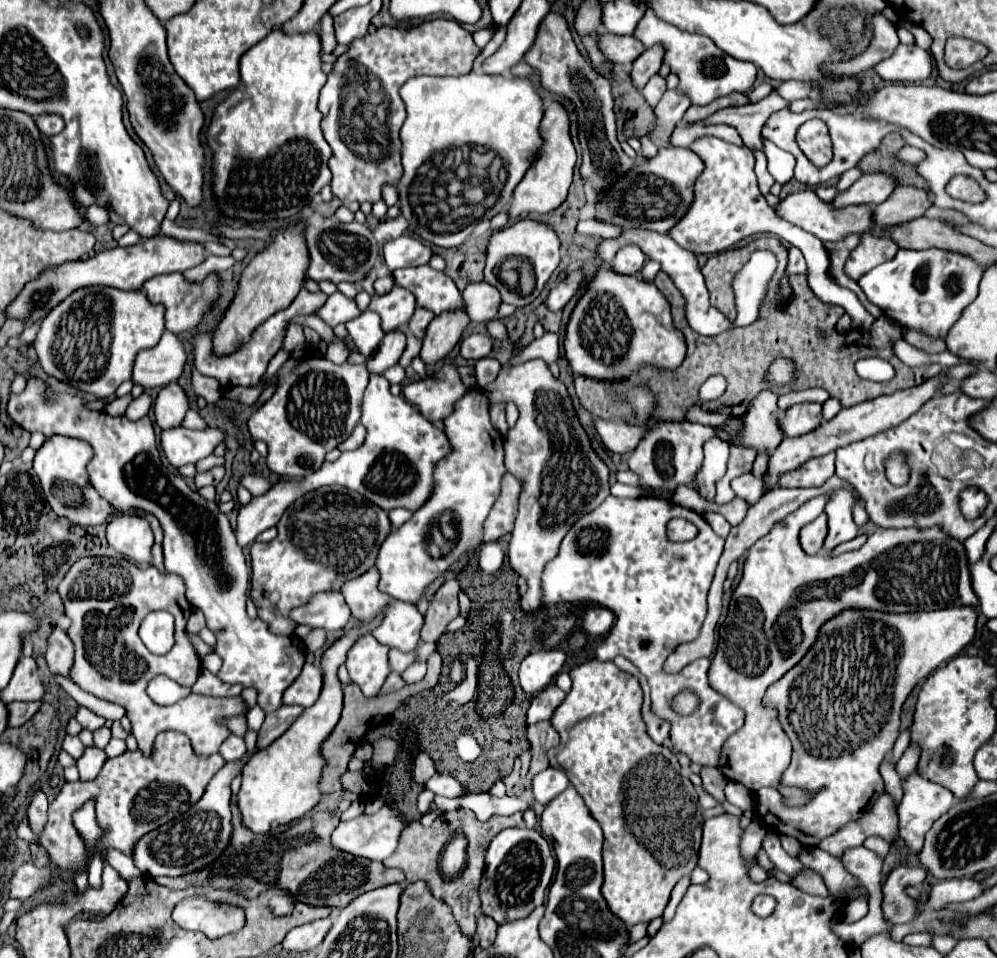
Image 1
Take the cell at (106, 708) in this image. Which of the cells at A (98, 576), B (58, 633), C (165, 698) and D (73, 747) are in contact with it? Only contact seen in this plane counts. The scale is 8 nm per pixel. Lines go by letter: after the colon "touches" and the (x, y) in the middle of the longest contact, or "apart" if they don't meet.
A: touches (97, 696)
B: touches (61, 674)
C: apart
D: apart

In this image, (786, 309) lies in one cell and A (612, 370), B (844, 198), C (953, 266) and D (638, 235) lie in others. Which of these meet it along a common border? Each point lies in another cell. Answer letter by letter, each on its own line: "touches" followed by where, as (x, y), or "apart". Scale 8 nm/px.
A: touches (674, 325)
B: apart
C: touches (896, 322)
D: touches (684, 310)

